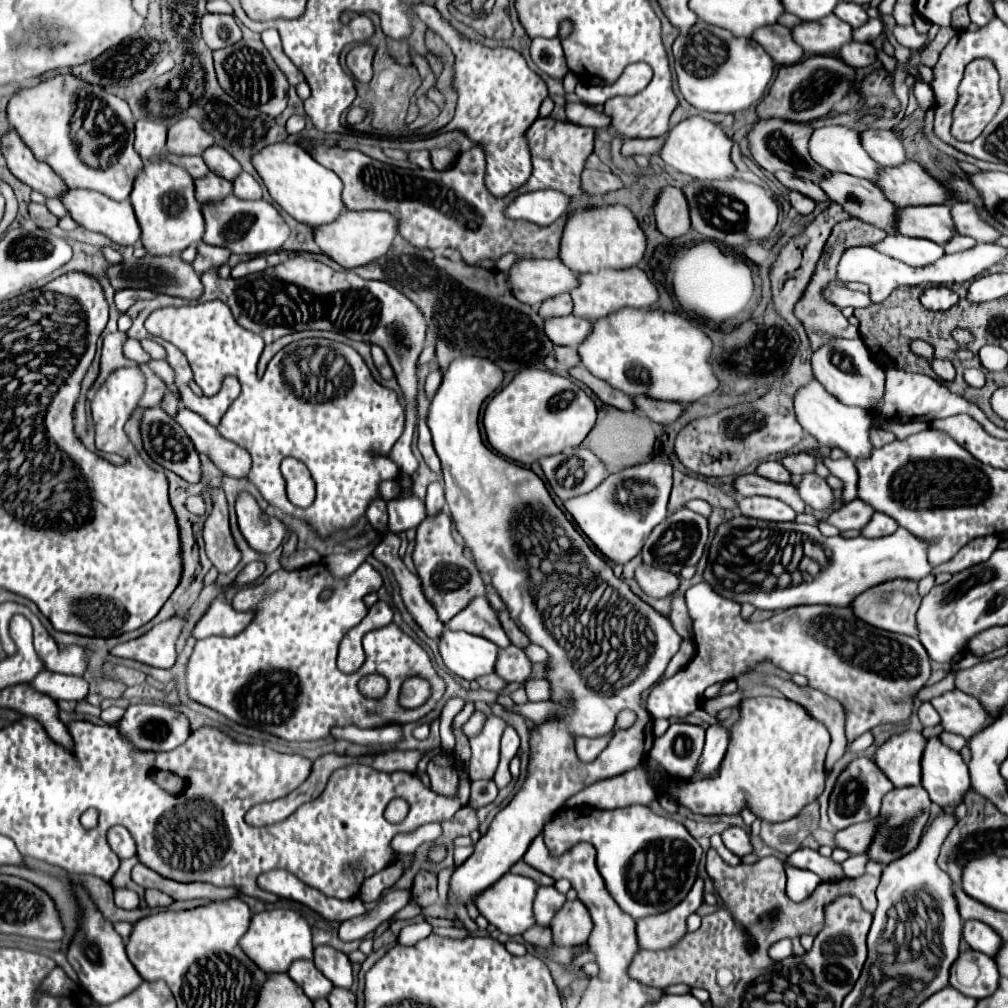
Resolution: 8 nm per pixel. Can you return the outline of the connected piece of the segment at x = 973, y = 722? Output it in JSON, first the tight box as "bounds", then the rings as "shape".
{"bounds":[932,688,998,740],"shape":[[[958,688],[932,698],[932,706],[938,710],[944,730],[962,734],[966,740],[998,720],[998,716],[990,716],[990,712],[982,710],[976,696],[970,696]]]}

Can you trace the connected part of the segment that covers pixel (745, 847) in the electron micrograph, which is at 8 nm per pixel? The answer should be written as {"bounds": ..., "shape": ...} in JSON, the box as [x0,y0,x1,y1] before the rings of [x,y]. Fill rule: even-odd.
{"bounds":[722,826,752,856],"shape":[[[730,826],[722,832],[722,840],[726,844],[726,848],[730,848],[736,856],[744,856],[744,854],[752,854],[752,846],[750,846],[750,836],[748,832],[744,832],[738,826]]]}

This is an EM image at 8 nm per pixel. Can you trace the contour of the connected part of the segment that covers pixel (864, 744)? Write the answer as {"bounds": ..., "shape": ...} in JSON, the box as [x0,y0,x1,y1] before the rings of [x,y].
{"bounds":[850,732,874,752],"shape":[[[866,732],[866,734],[862,734],[860,738],[856,738],[856,740],[850,744],[850,752],[864,752],[872,742],[874,742],[872,732]]]}

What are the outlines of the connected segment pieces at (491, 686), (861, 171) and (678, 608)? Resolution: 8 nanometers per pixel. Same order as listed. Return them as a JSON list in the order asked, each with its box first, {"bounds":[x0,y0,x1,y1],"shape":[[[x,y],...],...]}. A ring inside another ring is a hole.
[{"bounds":[476,674,506,692],"shape":[[[490,674],[490,676],[480,676],[478,680],[476,680],[478,684],[480,684],[480,688],[486,688],[486,690],[492,690],[492,692],[502,692],[502,688],[506,686],[506,682],[504,680],[500,680],[500,676],[496,676],[496,674]]]},{"bounds":[808,126,882,180],"shape":[[[846,126],[816,128],[808,144],[810,158],[828,172],[844,172],[856,178],[874,180],[882,170],[860,144],[856,130]]]},{"bounds":[670,596,692,638],"shape":[[[674,596],[674,598],[672,598],[670,622],[672,622],[674,630],[676,630],[682,638],[692,638],[692,620],[690,620],[690,616],[688,616],[684,598],[680,598],[680,596]]]}]

